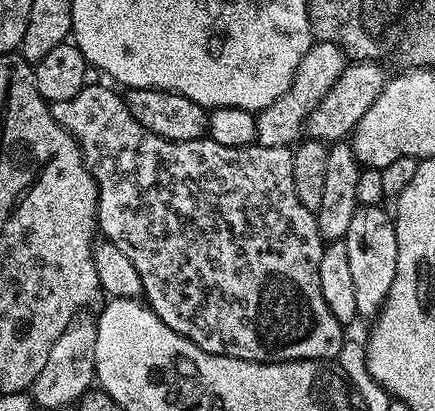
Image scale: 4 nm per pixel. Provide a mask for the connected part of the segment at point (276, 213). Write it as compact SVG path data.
M94 82L87 83L80 94L76 94L76 98L67 98L64 102L50 105L50 113L82 148L82 161L98 187L97 231L105 239L111 240L116 250L120 250L120 254L132 262L132 266L136 266L136 274L140 274L142 283L142 296L148 307L168 327L176 330L176 334L188 338L208 354L260 360L264 364L289 360L337 361L337 356L342 352L344 325L338 321L336 314L332 314L332 310L328 310L328 302L324 302L324 293L320 290L320 258L324 241L317 215L310 212L308 206L300 202L300 198L296 198L296 182L292 182L293 151L290 148L260 146L256 142L248 146L220 146L220 142L209 138L188 142L165 140L152 134L152 130L144 130L144 126L132 118L125 99L121 95L117 96L113 87L110 88Z

